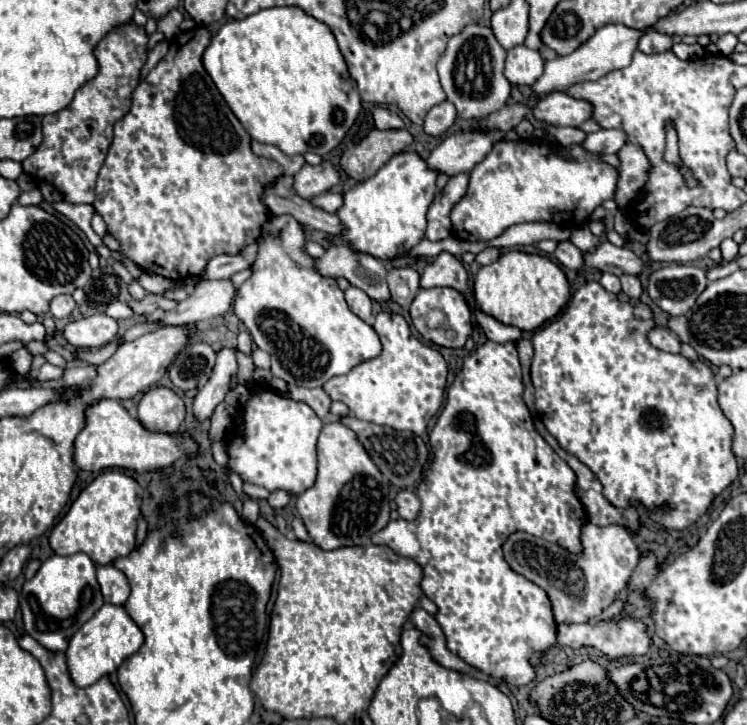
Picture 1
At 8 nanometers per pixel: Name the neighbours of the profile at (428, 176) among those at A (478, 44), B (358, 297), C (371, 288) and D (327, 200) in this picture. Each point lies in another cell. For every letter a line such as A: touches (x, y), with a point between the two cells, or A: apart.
A: apart
B: apart
C: touches (362, 252)
D: touches (342, 203)

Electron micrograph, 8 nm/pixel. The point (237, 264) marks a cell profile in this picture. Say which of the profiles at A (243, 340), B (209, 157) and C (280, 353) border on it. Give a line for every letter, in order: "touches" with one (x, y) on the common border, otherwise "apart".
A: apart
B: touches (226, 254)
C: touches (255, 254)

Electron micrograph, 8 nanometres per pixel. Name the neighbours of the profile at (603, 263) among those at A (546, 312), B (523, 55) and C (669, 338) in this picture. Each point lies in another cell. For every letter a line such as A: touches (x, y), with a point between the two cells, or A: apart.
A: apart
B: apart
C: apart

